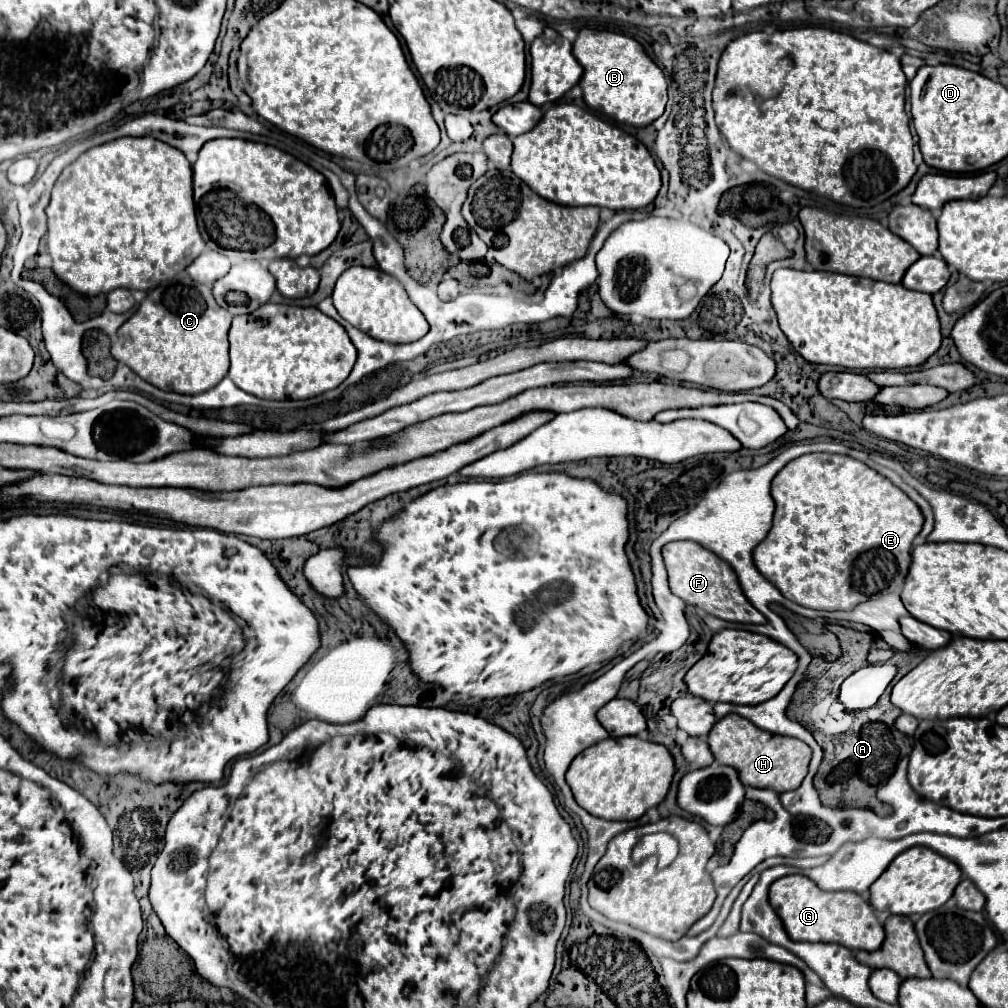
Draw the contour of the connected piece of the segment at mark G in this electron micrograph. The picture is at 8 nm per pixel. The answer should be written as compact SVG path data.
M787 875L769 887L769 903L777 911L787 935L793 941L839 943L847 949L875 951L885 939L885 929L875 917L875 909L857 893L827 893L805 875Z

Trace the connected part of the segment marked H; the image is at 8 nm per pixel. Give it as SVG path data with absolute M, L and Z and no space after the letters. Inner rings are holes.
M735 713L719 719L713 725L707 741L715 755L715 761L721 765L735 767L739 771L741 783L745 783L745 787L773 789L777 793L797 789L801 785L801 781L805 779L807 767L811 761L811 749L807 743L797 741L793 737L767 733Z

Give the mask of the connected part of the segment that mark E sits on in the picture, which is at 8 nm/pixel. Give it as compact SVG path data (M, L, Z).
M809 453L787 463L771 483L775 501L773 527L755 547L753 559L759 573L771 581L783 597L801 607L823 611L849 611L871 595L897 587L911 565L911 543L923 527L919 507L887 477L847 455Z

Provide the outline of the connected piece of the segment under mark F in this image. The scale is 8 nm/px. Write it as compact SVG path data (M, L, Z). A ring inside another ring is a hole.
M673 541L663 547L663 559L669 573L669 587L673 595L681 597L687 605L699 607L705 613L725 621L765 623L765 617L745 599L735 577L735 571L715 553L707 551L695 541Z

